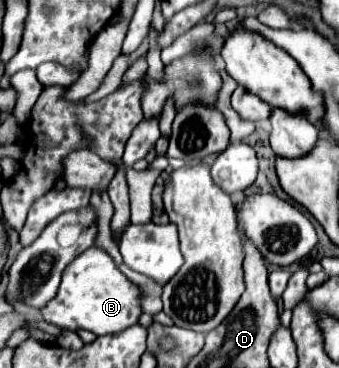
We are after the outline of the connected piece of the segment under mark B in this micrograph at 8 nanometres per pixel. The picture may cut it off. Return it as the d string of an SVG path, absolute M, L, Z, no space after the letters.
M89 247L77 255L61 275L61 289L53 301L41 311L47 323L53 323L67 331L89 329L95 335L113 335L141 317L141 289L131 283L113 263L113 259L99 247Z

